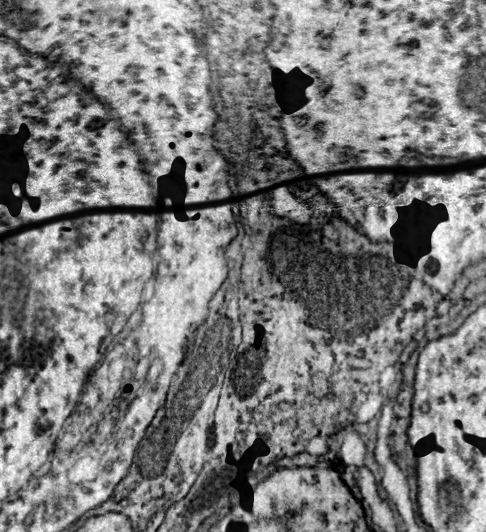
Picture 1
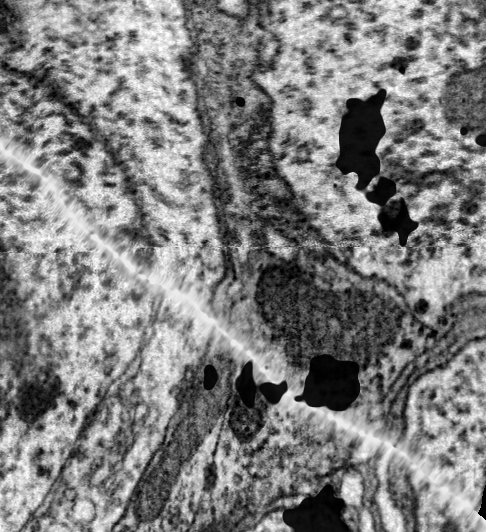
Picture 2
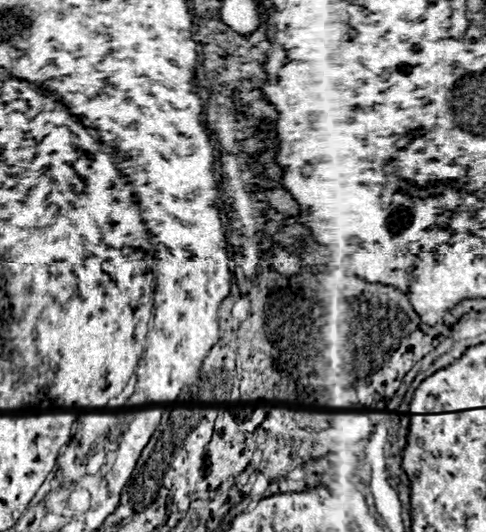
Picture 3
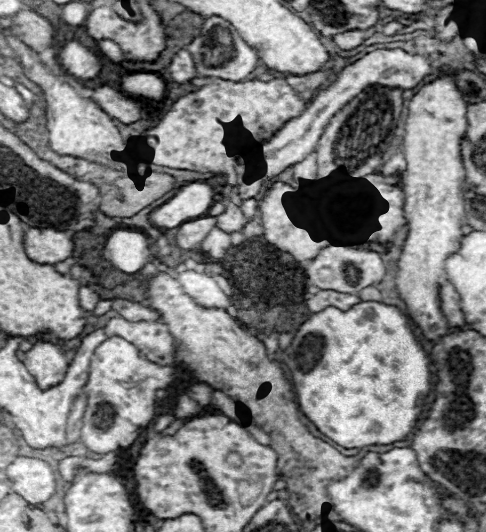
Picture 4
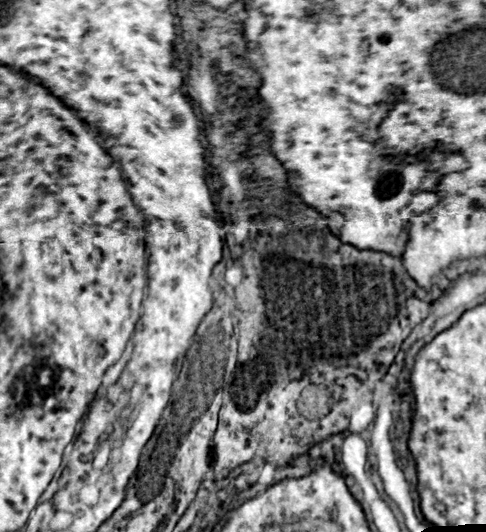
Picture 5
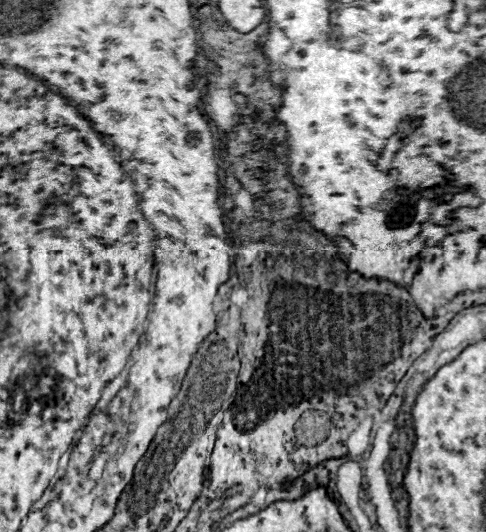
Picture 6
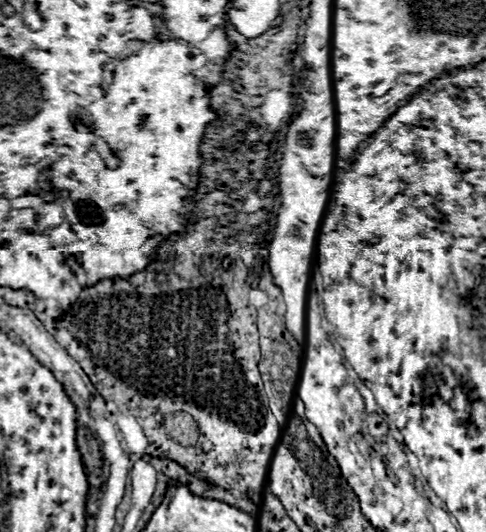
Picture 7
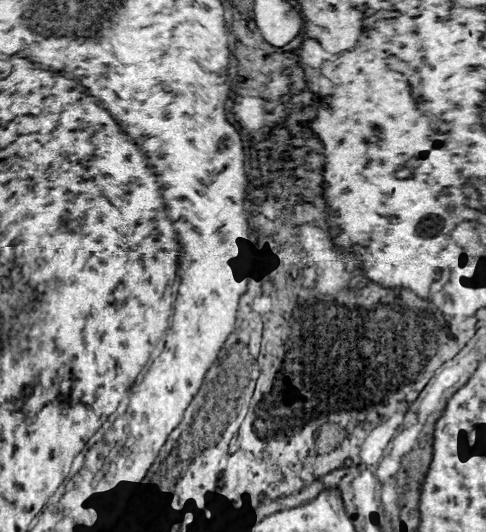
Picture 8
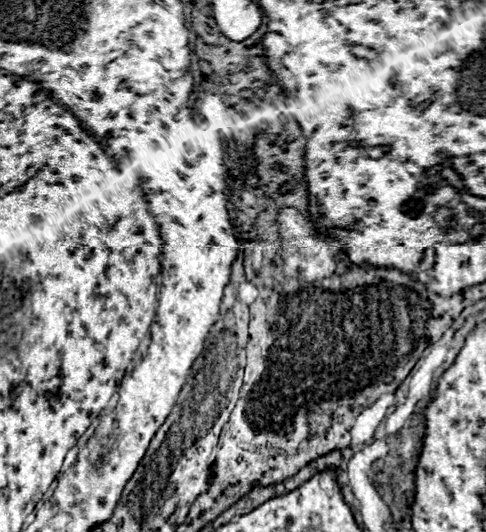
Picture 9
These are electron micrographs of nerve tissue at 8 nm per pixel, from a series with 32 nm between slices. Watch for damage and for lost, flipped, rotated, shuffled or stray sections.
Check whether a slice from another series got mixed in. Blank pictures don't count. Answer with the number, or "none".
4

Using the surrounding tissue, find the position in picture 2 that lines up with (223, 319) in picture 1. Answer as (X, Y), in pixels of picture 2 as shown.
(222, 361)

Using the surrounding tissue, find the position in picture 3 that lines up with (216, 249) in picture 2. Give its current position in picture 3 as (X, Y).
(221, 264)

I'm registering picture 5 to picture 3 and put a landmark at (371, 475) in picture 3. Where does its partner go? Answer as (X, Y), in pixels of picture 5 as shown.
(379, 460)

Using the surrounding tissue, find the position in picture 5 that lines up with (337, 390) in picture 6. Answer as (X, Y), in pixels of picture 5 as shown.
(337, 363)

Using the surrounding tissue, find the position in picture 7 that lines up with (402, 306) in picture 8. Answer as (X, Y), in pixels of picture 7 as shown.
(111, 293)

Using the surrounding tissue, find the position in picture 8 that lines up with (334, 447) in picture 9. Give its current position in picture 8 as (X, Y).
(343, 462)

